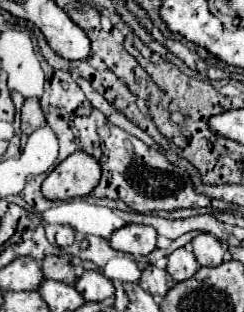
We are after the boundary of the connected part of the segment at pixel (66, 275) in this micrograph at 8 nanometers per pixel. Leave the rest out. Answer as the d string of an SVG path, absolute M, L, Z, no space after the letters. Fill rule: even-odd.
M45 256L41 268L43 268L45 278L59 280L59 282L65 282L65 284L75 284L77 282L77 274L73 272L73 266L59 256Z

